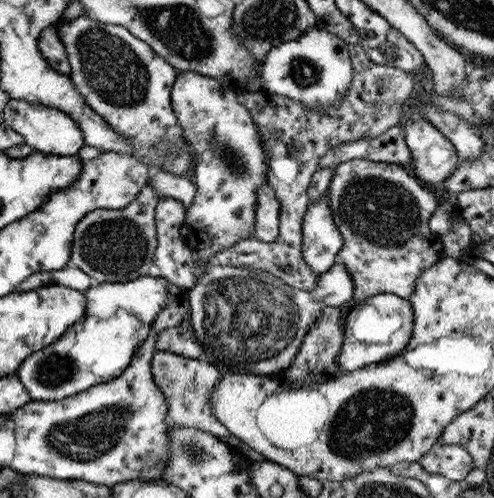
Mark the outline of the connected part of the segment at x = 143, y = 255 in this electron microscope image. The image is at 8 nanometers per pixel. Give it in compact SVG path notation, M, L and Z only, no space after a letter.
M145 184L135 198L117 210L95 210L85 214L74 228L69 264L82 270L95 283L124 283L144 277L156 247L153 209L157 192Z

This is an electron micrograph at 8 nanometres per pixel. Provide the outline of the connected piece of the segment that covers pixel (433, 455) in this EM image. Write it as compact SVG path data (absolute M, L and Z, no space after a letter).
M437 442L418 463L429 474L440 474L452 481L463 481L475 467L471 455L463 447Z

